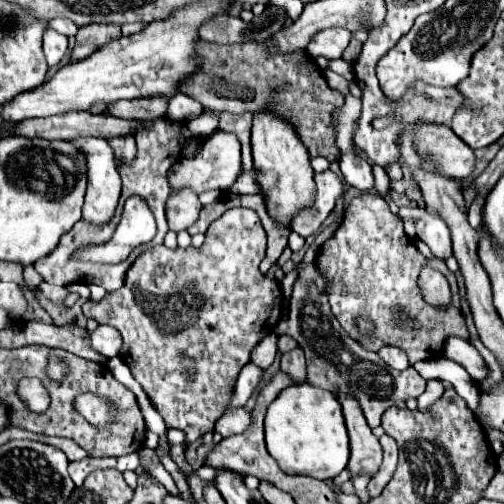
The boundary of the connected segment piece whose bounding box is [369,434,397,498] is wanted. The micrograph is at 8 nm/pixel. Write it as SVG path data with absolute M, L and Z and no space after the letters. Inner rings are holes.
M383 434L379 438L379 442L383 446L383 464L381 464L379 472L369 482L369 494L371 494L371 498L375 498L375 496L381 494L383 486L391 480L391 476L395 472L395 466L397 466L397 446L395 446L395 440L391 436Z

